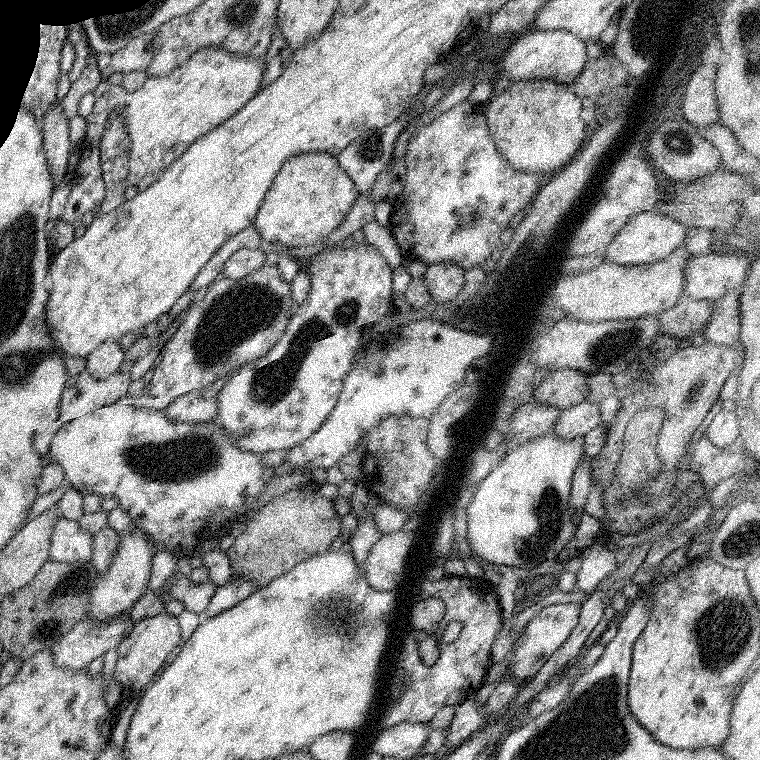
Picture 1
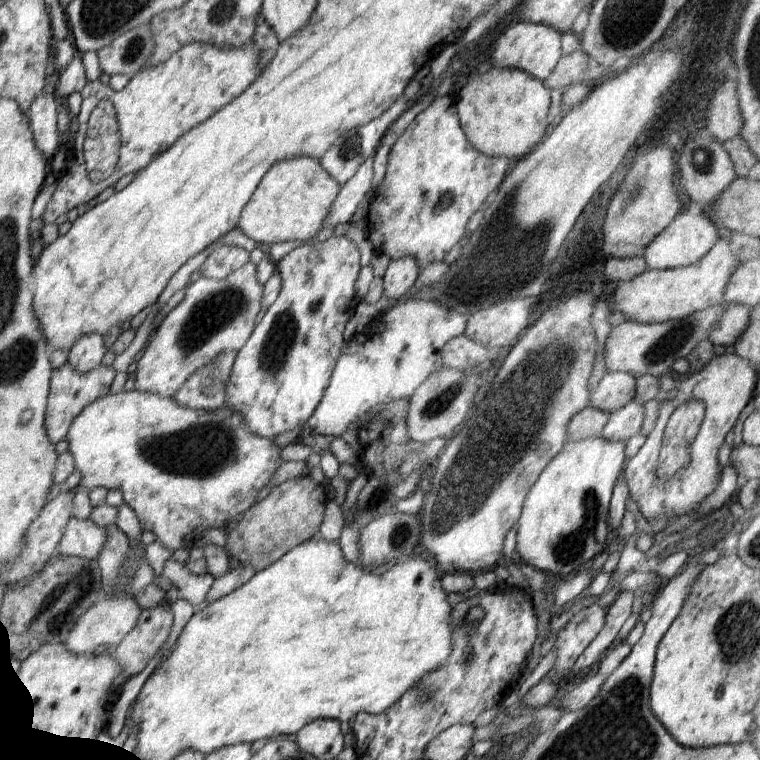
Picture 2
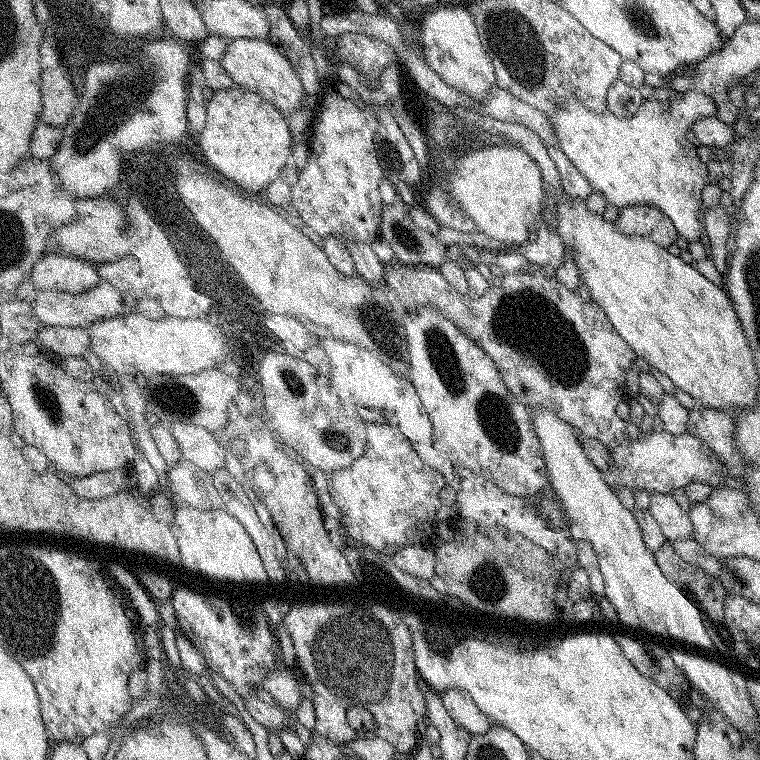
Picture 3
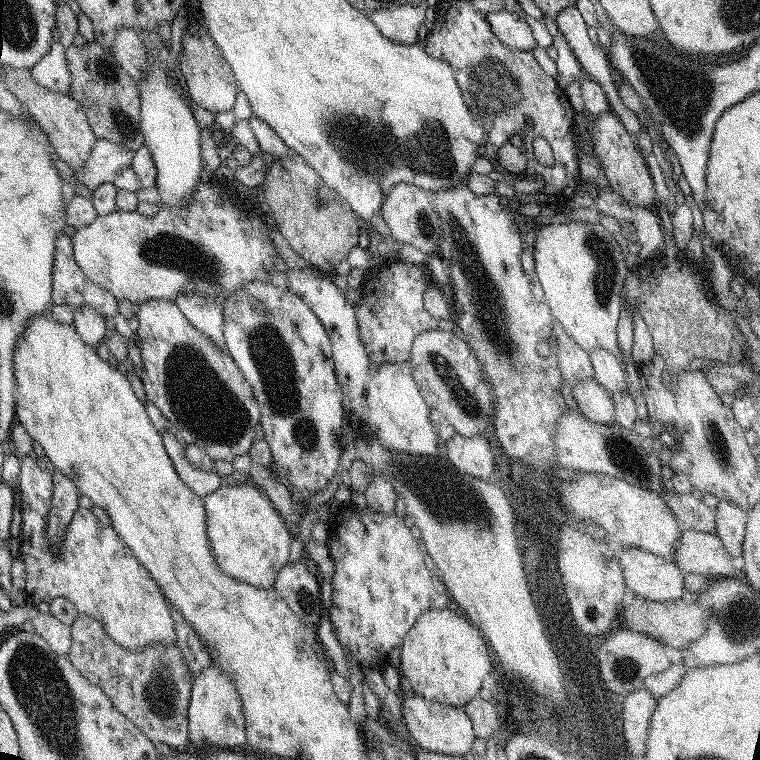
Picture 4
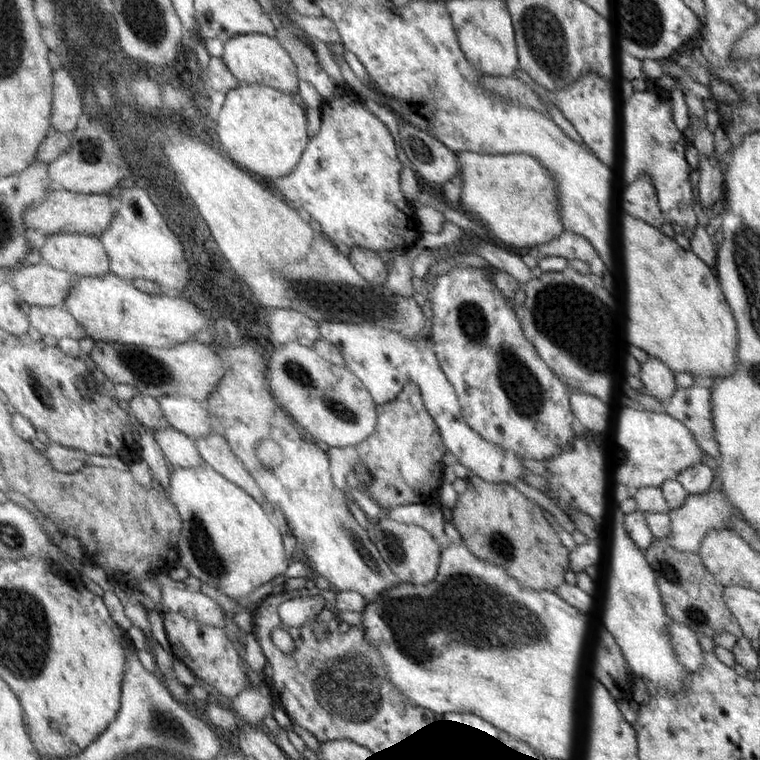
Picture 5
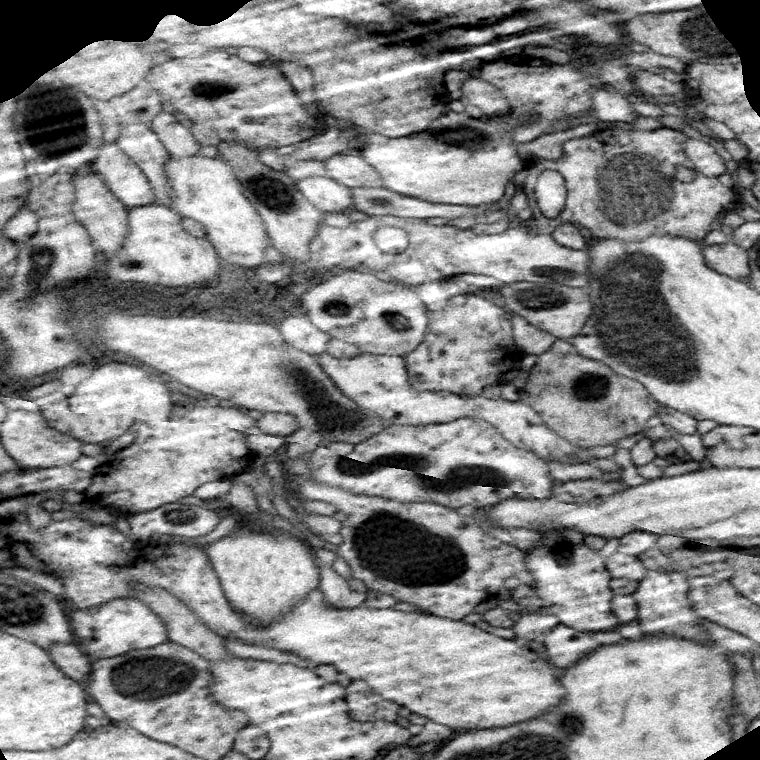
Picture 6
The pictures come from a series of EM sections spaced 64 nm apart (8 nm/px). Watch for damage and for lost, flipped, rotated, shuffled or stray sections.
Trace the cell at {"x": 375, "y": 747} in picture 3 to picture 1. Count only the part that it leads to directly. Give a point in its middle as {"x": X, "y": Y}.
{"x": 402, "y": 742}

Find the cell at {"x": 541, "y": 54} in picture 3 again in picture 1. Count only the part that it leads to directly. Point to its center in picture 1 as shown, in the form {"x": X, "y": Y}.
{"x": 239, "y": 19}

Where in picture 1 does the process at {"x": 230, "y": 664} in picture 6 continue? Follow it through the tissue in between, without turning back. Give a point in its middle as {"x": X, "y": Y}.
{"x": 167, "y": 112}

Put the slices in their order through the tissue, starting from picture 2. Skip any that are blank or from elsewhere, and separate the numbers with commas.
2, 1, 4, 5, 6, 3

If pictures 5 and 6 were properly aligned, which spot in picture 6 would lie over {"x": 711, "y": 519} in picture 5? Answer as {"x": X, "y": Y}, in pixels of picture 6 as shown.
{"x": 665, "y": 603}

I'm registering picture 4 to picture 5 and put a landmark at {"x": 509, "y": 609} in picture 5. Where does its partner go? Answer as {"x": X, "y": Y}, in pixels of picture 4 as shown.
{"x": 328, "y": 135}

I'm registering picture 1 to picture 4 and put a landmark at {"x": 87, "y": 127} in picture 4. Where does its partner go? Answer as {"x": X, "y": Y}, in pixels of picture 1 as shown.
{"x": 33, "y": 567}

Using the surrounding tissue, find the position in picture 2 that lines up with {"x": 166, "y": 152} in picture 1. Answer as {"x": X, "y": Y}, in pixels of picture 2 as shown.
{"x": 151, "y": 154}

